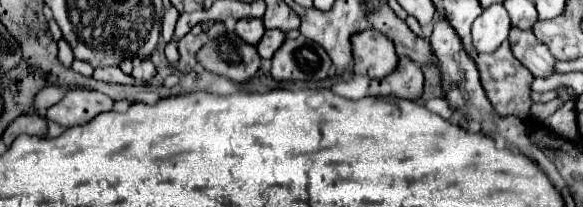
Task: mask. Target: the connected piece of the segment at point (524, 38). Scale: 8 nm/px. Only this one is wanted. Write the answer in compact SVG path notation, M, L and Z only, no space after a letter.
M511 29L509 33L511 41L511 51L513 55L535 75L535 77L549 77L553 75L553 65L555 57L547 49L547 45L539 43L533 31L521 31L521 29Z

